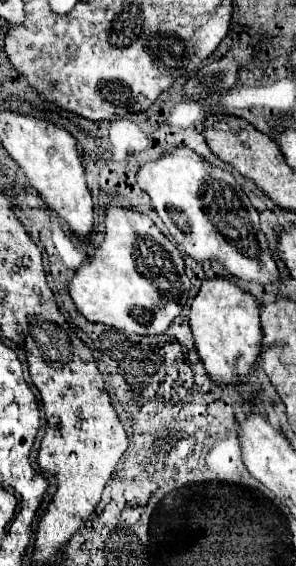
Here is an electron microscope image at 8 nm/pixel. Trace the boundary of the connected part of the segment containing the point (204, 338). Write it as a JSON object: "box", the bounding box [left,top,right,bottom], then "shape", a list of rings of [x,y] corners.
{"box":[189,276,261,382],"shape":[[[215,276],[213,280],[205,278],[201,282],[199,294],[193,300],[191,306],[191,314],[189,314],[189,322],[191,322],[191,330],[195,336],[195,346],[197,352],[205,364],[205,370],[209,372],[209,376],[213,380],[219,382],[237,382],[237,380],[245,380],[247,374],[253,370],[253,366],[257,364],[257,358],[261,354],[261,324],[259,324],[259,302],[253,298],[253,294],[245,292],[243,288],[239,288],[237,284],[233,284],[227,278]]]}

